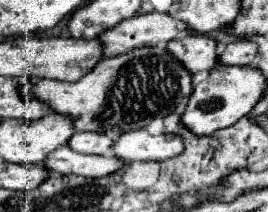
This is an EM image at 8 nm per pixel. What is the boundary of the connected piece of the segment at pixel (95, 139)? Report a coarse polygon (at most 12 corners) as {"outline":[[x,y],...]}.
{"outline":[[73,133],[77,153],[109,157],[113,139],[105,133]]}

